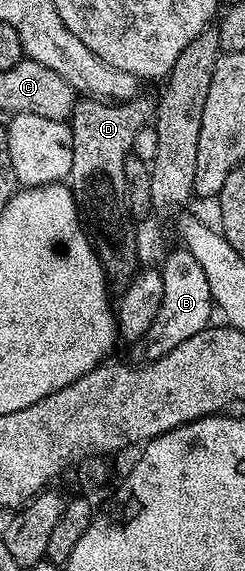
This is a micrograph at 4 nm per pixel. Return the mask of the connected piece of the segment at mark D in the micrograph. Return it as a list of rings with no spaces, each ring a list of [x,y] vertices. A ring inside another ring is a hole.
[[[84,96],[77,101],[72,110],[70,125],[74,153],[66,182],[71,189],[72,199],[78,203],[80,217],[88,237],[92,240],[92,247],[98,256],[100,267],[103,268],[107,281],[116,288],[127,286],[138,269],[138,263],[136,263],[137,227],[132,226],[131,220],[128,219],[130,207],[126,194],[126,178],[122,176],[122,168],[126,164],[126,156],[132,153],[134,136],[138,136],[140,129],[153,121],[155,113],[156,102],[143,96],[130,98],[126,102],[106,102]]]

